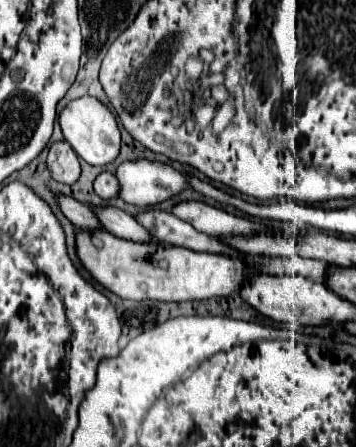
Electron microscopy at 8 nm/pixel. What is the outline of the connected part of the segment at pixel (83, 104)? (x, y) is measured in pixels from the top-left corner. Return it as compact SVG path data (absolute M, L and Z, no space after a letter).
M81 97L71 101L59 115L59 123L65 135L65 141L75 149L79 157L83 157L89 165L105 167L119 155L121 145L121 133L115 115L95 97Z

